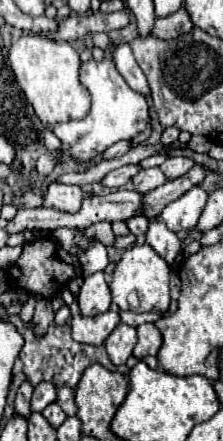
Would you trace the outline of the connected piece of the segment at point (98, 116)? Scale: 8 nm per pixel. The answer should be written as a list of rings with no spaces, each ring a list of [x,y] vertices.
[[[110,43],[104,51],[104,59],[95,61],[91,59],[80,66],[80,82],[92,95],[92,109],[82,121],[68,121],[54,125],[56,137],[62,141],[62,153],[76,157],[78,161],[90,161],[94,155],[106,151],[110,145],[122,141],[122,139],[134,139],[138,133],[142,133],[148,125],[148,103],[146,99],[132,91],[124,77],[114,67],[114,53],[116,45]]]

